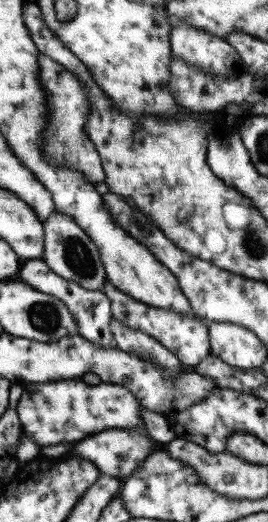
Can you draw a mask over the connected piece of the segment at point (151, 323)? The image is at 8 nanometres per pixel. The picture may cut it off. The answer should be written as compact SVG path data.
M106 279L100 290L110 302L110 315L113 320L129 329L148 334L149 337L157 340L161 346L165 347L180 361L183 367L195 367L211 354L205 319L197 318L195 315L189 317L185 314L179 314L179 312L173 312L173 310L141 304L126 293L119 291Z

